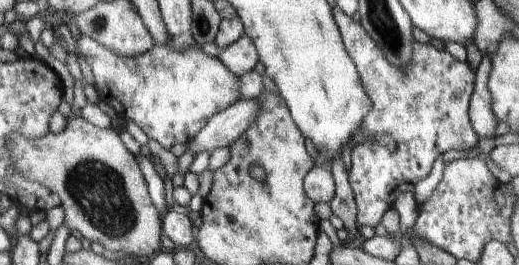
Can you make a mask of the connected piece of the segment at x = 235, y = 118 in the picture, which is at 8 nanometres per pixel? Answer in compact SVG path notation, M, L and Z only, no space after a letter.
M240 99L228 109L217 113L198 131L198 135L191 139L188 148L194 153L214 151L220 147L229 146L236 139L242 137L250 123L258 117L260 103L258 99Z

